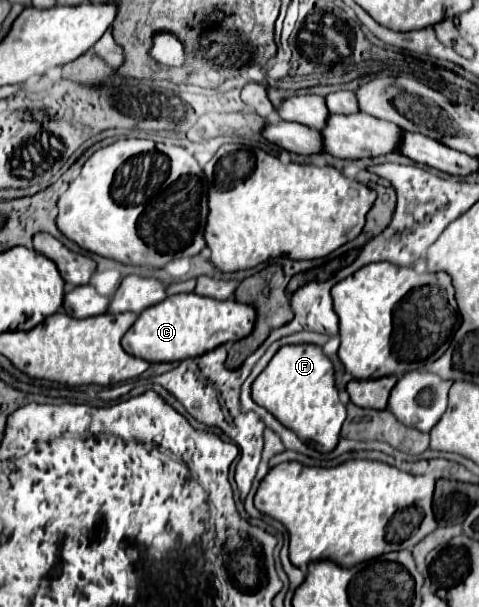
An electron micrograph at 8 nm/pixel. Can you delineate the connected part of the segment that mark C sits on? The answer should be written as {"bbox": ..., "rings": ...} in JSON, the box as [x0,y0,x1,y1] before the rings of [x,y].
{"bbox":[121,293,253,363],"rings":[[[179,293],[145,309],[123,335],[121,345],[129,355],[141,357],[149,363],[171,363],[199,357],[225,343],[235,343],[253,331],[253,323],[253,307],[237,303],[235,299],[215,301],[195,293]]]}

